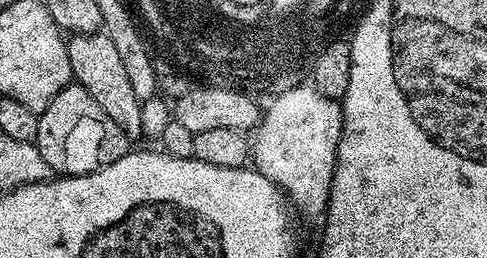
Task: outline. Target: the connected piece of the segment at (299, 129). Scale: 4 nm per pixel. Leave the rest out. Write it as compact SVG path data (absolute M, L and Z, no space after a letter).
M297 90L284 95L275 103L270 115L264 115L262 125L253 135L253 167L269 181L278 185L279 190L289 200L290 206L296 212L300 211L307 219L322 220L327 214L327 202L331 196L331 186L333 185L333 173L335 172L335 162L337 161L337 145L341 141L343 132L343 108L337 109L331 106L325 99L320 99L319 95L312 94L312 91Z

